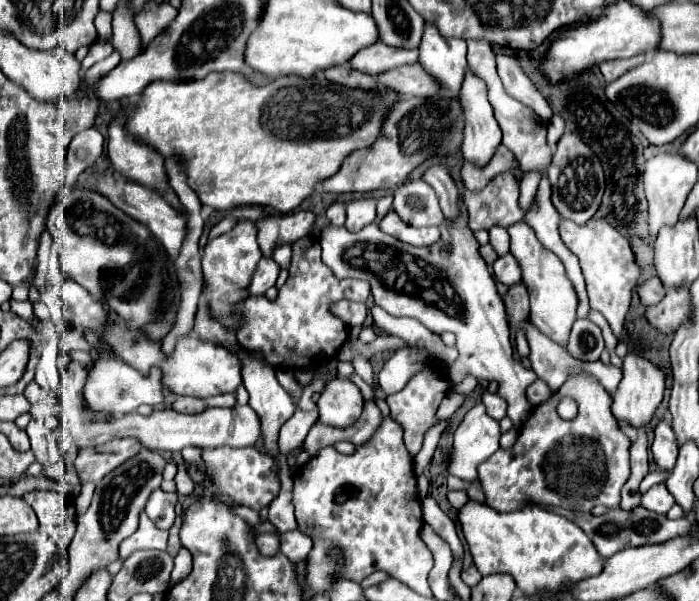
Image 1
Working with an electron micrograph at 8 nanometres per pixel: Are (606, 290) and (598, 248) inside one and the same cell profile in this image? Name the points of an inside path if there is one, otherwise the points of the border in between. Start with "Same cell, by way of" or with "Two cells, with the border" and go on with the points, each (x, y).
Same cell, by way of (599, 272)

